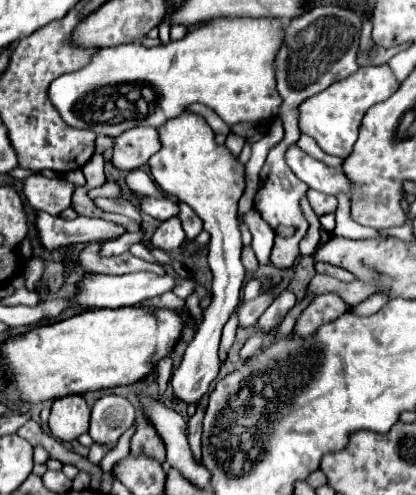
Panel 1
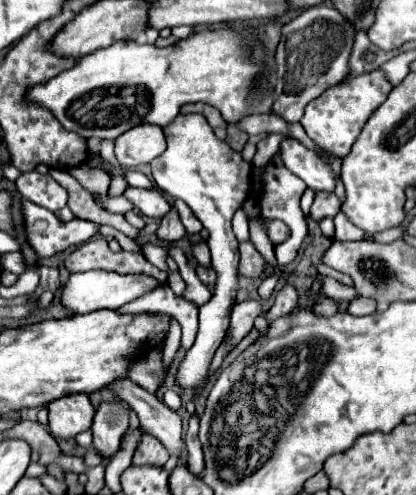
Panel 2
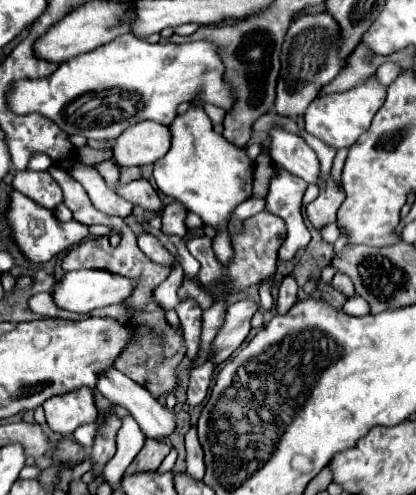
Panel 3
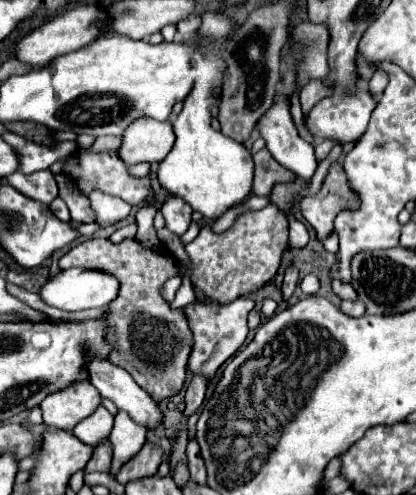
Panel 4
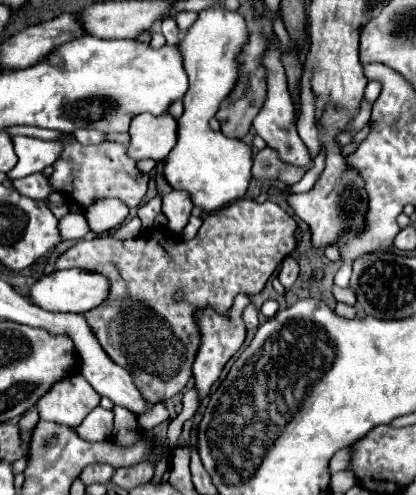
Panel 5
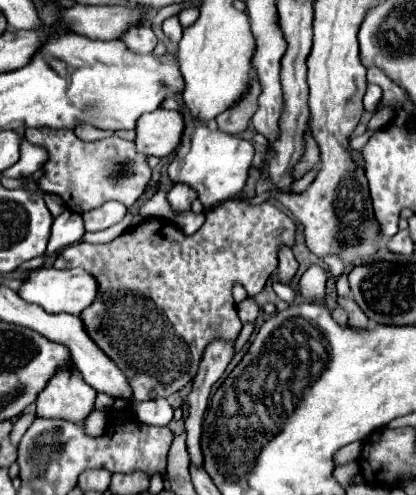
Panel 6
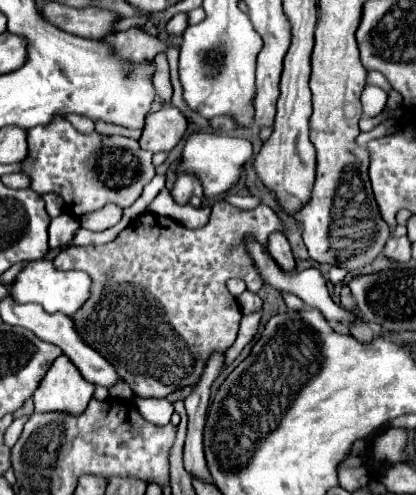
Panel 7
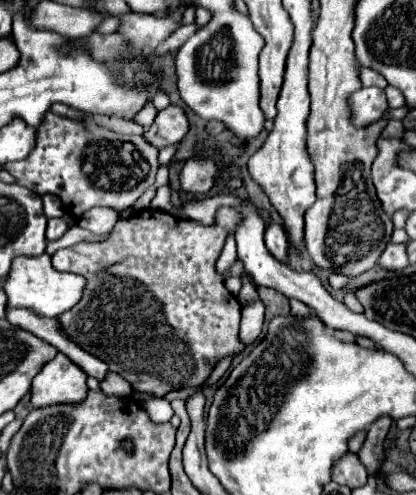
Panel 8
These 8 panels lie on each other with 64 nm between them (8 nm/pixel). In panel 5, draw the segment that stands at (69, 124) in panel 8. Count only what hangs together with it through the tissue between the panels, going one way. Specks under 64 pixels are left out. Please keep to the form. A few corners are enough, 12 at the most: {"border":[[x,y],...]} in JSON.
{"border":[[62,134],[52,188],[86,210],[98,198],[140,204],[148,174],[122,142]]}

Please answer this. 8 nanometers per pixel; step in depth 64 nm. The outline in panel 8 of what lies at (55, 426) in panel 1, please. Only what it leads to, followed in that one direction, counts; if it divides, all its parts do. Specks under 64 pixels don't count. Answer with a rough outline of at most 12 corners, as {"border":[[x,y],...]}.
{"border":[[58,352],[32,382],[32,406],[82,402],[86,376]]}

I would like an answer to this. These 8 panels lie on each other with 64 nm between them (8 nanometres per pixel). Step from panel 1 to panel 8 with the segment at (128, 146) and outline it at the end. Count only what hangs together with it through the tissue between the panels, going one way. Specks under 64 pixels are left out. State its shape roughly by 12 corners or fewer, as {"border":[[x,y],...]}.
{"border":[[170,104],[156,114],[144,138],[156,148],[180,142],[188,130],[186,112]]}

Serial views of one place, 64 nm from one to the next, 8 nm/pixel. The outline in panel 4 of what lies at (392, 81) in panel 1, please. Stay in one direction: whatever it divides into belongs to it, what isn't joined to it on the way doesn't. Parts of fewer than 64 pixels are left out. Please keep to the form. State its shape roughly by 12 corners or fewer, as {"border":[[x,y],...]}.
{"border":[[334,92],[312,108],[308,130],[342,144],[366,132],[378,100]]}

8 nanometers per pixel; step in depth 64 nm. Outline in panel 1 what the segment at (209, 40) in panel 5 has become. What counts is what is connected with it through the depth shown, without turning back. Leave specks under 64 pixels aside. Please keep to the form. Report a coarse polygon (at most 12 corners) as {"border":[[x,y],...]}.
{"border":[[198,114],[158,128],[156,184],[210,234],[212,300],[172,374],[198,404],[240,304],[246,166]]}

